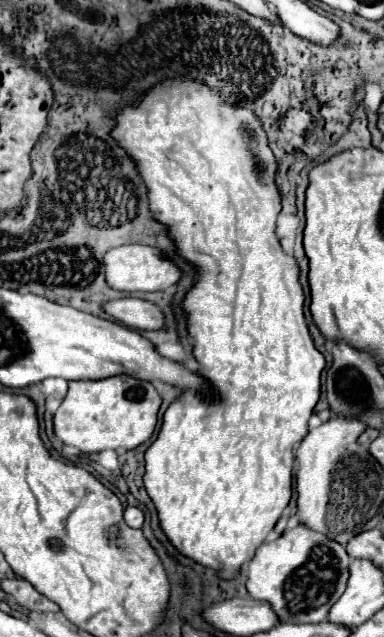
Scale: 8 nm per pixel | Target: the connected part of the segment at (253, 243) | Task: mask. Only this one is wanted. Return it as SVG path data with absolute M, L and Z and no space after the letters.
M174 80L172 84L166 84L164 88L158 88L148 96L148 100L142 100L136 104L136 108L124 108L120 116L116 116L116 132L112 132L116 140L120 140L122 148L128 148L132 156L136 156L136 162L140 164L140 172L144 172L144 180L148 180L148 198L152 204L152 214L162 224L168 224L170 236L178 246L180 256L194 262L200 270L200 278L196 286L186 294L184 308L190 314L188 332L194 338L194 356L202 364L202 376L208 378L208 382L218 392L218 400L214 404L204 402L194 392L184 392L176 402L170 404L162 418L162 428L158 432L158 438L152 442L152 446L144 454L144 488L154 502L158 510L160 528L170 540L170 544L186 558L210 568L216 572L218 578L232 580L242 570L244 564L248 564L254 556L254 552L266 542L266 536L272 532L276 522L280 520L282 510L288 506L292 496L292 468L294 468L294 452L292 446L298 444L306 436L308 418L312 416L312 408L316 406L320 398L320 374L326 366L324 356L314 348L314 342L310 338L306 320L304 320L304 294L298 282L298 264L294 258L286 256L278 238L276 238L276 216L280 212L280 194L274 184L276 174L276 160L272 156L272 150L268 148L266 134L262 130L260 120L248 112L248 108L234 108L220 100L216 92L208 92L204 84L196 84L192 80Z

